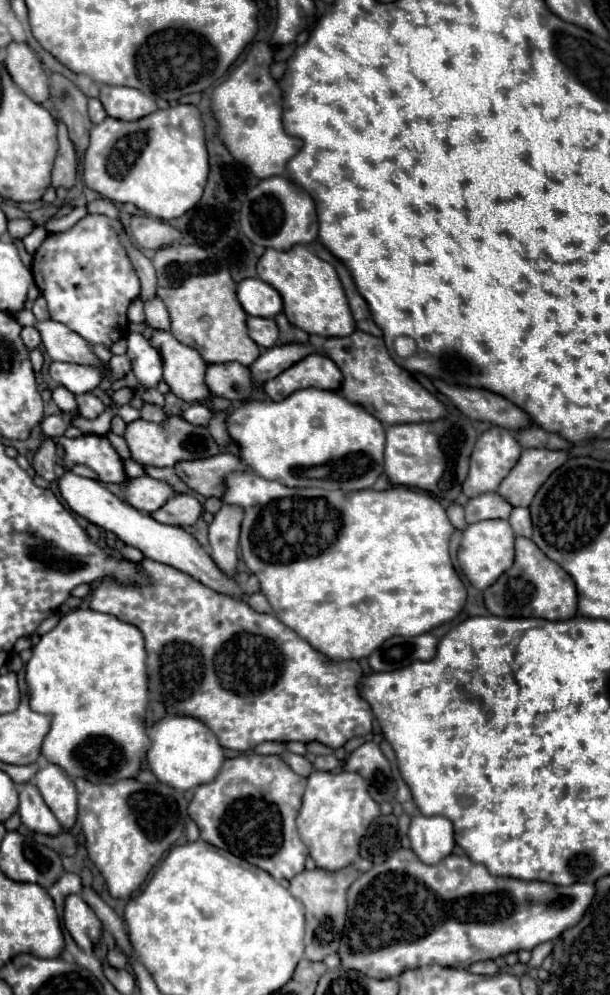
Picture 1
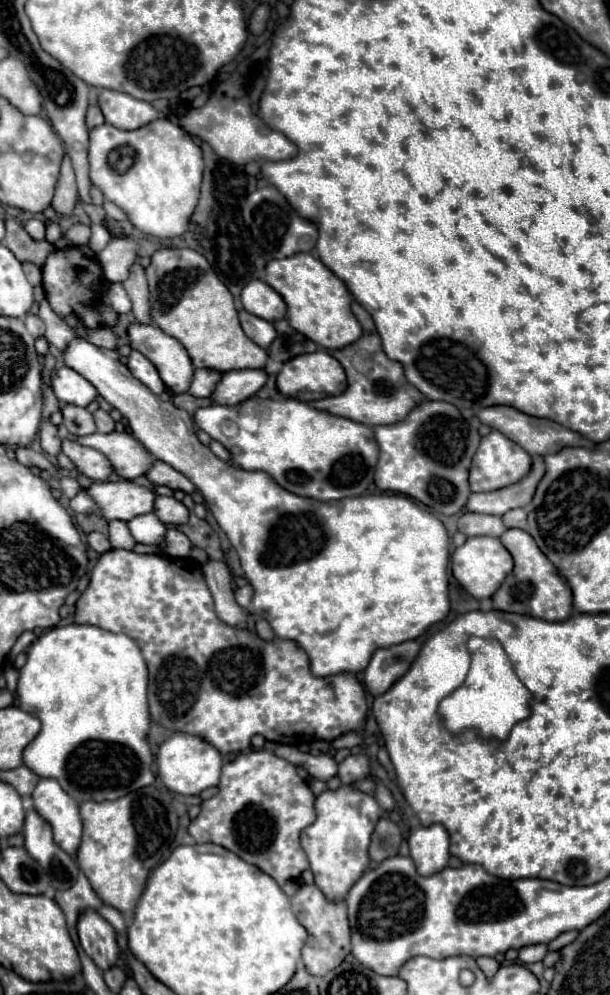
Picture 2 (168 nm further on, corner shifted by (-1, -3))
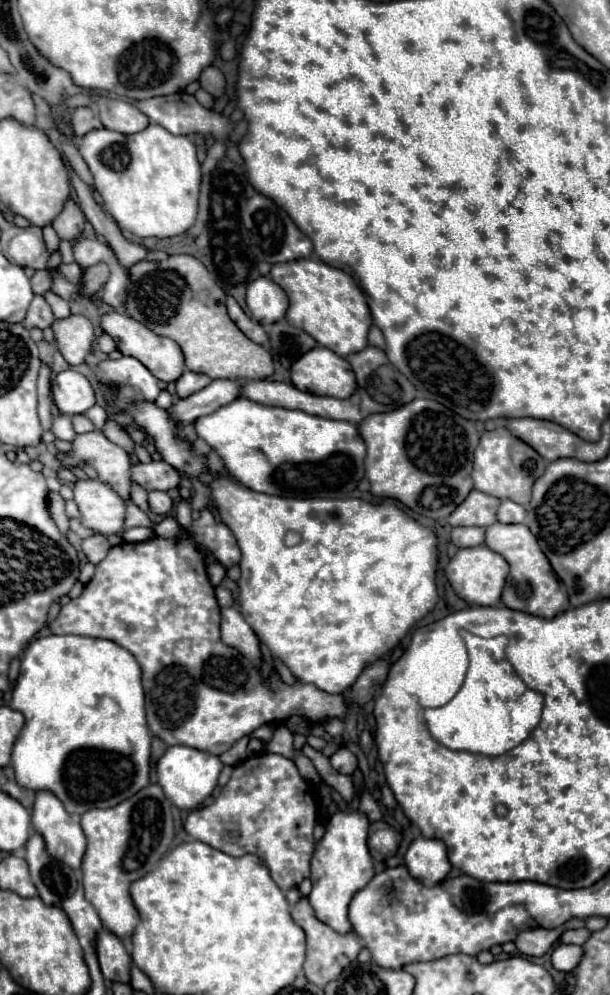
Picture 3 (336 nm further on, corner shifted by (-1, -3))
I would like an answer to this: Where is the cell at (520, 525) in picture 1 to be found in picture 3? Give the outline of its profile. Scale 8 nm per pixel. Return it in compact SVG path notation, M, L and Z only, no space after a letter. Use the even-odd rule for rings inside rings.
M501 500L501 506L497 508L497 520L503 524L515 524L523 522L525 508L513 500Z

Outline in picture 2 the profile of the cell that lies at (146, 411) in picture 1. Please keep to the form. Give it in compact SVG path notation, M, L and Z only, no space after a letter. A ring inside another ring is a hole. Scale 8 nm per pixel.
M75 338L61 354L65 366L87 378L97 392L127 418L135 438L139 438L157 460L187 474L199 488L207 500L207 508L237 550L245 579L255 588L251 610L271 624L277 638L295 640L307 652L315 676L325 678L339 672L363 672L377 648L415 640L433 624L447 618L451 610L447 580L449 534L443 522L425 506L405 494L365 494L331 504L289 494L265 472L247 472L219 460L197 440L191 416L175 408L173 402L161 400L133 378L115 350L105 350L85 338Z

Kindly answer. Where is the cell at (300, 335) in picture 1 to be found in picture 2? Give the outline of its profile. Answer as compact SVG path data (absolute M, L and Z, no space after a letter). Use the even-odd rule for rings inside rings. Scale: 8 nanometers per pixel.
M285 318L277 320L273 326L277 330L277 338L269 346L269 358L271 360L287 362L299 354L307 354L307 352L317 350L317 344L313 340L305 338L303 334L299 334L297 330L293 330Z

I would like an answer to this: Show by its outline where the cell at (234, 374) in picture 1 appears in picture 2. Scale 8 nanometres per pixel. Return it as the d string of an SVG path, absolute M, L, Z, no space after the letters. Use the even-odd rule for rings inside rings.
M195 370L189 394L199 398L209 398L217 388L217 382L221 380L221 376L223 374L217 374L217 370Z

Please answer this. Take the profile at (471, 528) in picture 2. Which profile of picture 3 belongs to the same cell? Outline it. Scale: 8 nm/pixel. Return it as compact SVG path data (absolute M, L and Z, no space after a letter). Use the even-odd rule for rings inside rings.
M467 526L467 528L453 528L453 530L451 530L451 542L453 542L457 548L481 546L483 540L485 540L485 530L483 530L483 528Z

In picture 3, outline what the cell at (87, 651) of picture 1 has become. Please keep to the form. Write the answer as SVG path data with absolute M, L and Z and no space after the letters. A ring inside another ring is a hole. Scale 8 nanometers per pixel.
M43 636L35 638L23 652L21 656L21 672L17 678L17 684L13 688L13 698L9 704L13 710L19 710L25 716L25 726L21 728L13 752L11 752L11 766L15 770L15 780L19 786L39 792L39 790L49 790L57 794L57 798L63 802L65 810L69 814L79 816L89 808L109 808L117 806L117 802L123 802L125 798L131 798L137 794L137 790L145 788L149 784L149 752L151 752L151 732L145 722L145 694L141 686L141 668L137 660L119 644L103 638L87 638L87 636Z

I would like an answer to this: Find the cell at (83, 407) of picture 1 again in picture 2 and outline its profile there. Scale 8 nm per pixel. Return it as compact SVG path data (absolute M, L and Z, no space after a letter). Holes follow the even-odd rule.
M97 408L97 410L93 412L93 420L95 420L95 424L97 424L97 432L113 432L113 428L115 428L115 422L113 422L113 418L109 416L109 412L105 412L105 410L101 410L101 408Z

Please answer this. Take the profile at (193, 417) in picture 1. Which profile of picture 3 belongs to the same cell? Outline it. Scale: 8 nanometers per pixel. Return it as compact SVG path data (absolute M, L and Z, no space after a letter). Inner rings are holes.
M237 398L229 406L221 406L213 414L197 418L195 432L219 454L227 474L255 492L283 498L341 498L355 490L357 482L365 476L365 442L359 436L357 426L349 422L311 416L301 410L261 406L257 402Z

